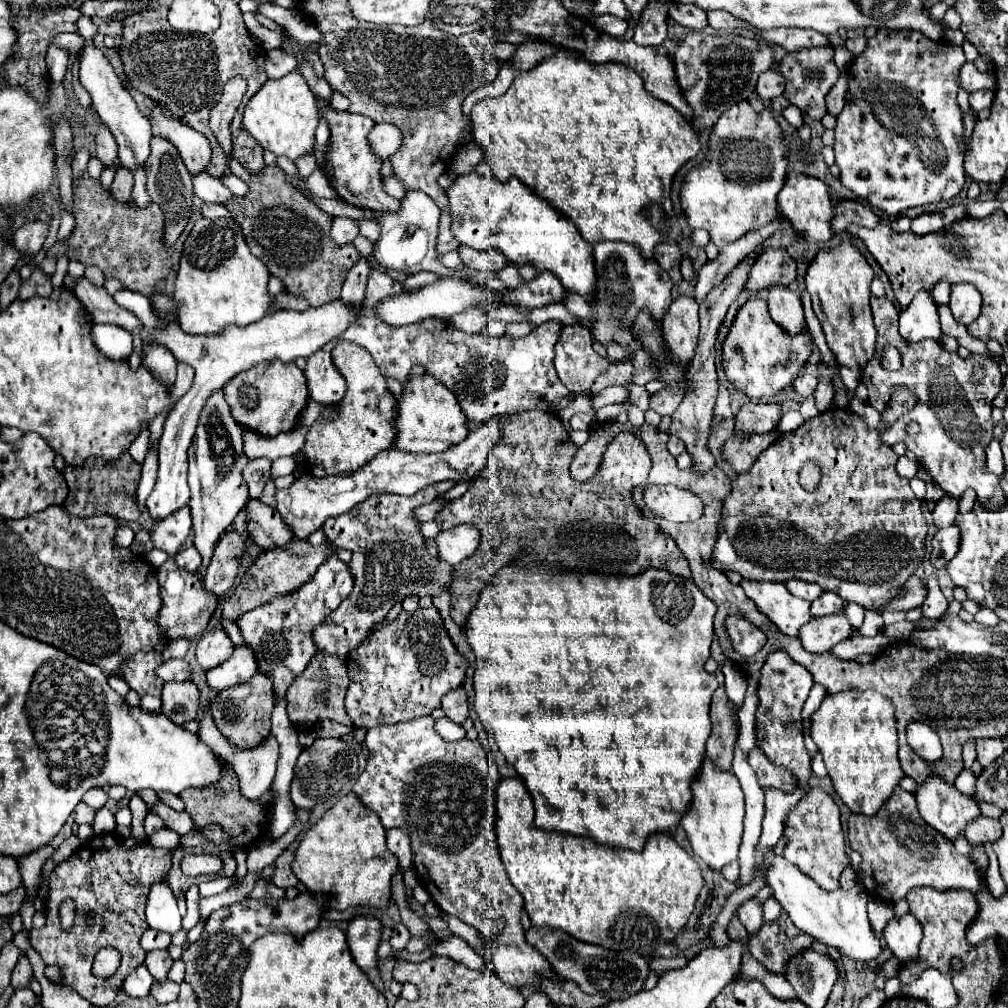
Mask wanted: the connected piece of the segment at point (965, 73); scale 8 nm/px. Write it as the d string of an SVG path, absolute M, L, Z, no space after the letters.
M964 63L964 67L960 69L960 83L962 89L968 93L974 93L978 89L994 89L996 85L996 77L994 73L980 73L974 63Z

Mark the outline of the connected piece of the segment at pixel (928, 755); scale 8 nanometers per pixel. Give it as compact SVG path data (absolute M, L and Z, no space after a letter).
M910 723L908 731L908 745L918 753L928 765L936 765L942 759L942 745L934 729L924 723Z

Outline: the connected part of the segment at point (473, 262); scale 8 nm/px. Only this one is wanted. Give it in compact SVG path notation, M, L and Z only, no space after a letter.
M466 245L458 247L460 251L460 259L468 269L474 271L490 271L490 273L498 273L502 271L506 265L510 265L510 261L496 249L490 251L478 251L478 249L470 249Z

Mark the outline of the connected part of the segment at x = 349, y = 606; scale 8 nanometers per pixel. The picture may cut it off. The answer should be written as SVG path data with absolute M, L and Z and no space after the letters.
M440 481L410 497L396 493L372 495L348 513L326 519L322 527L326 539L338 549L352 551L348 569L354 577L354 589L348 595L348 601L342 601L340 607L314 629L312 637L320 651L346 659L364 641L372 625L380 621L396 603L402 603L406 597L436 597L450 591L454 583L454 567L428 553L426 539L420 531L422 523L416 519L414 509L434 501L454 485L456 481Z

